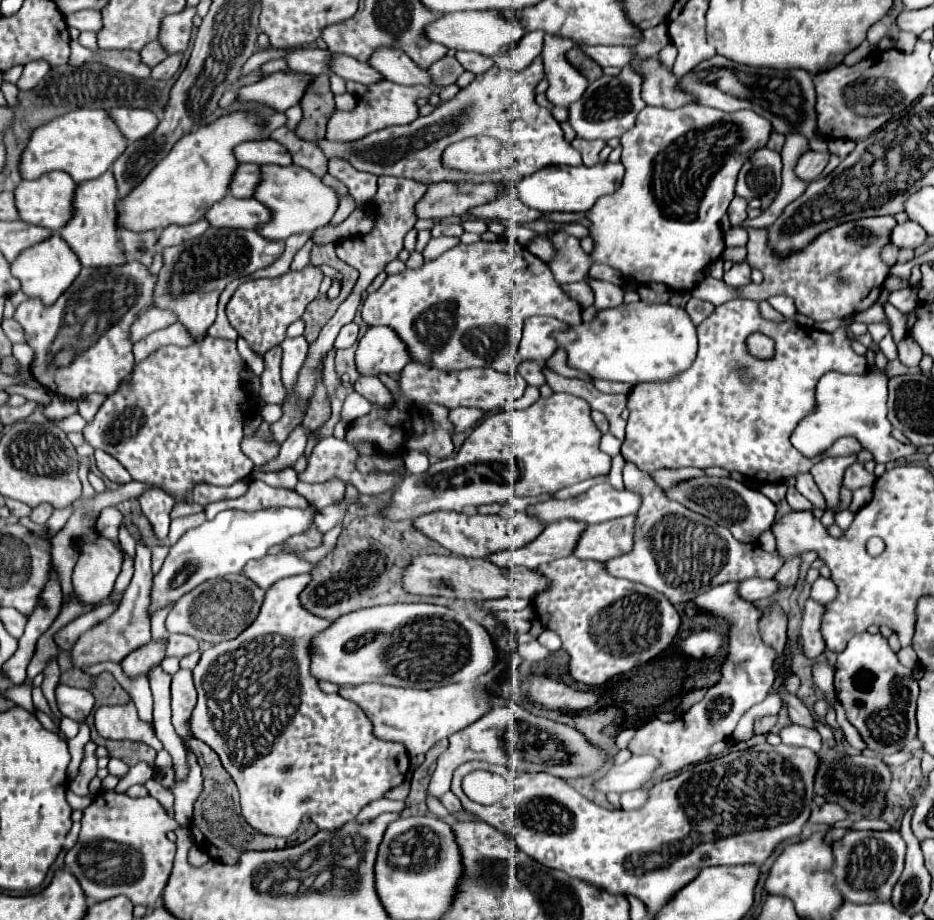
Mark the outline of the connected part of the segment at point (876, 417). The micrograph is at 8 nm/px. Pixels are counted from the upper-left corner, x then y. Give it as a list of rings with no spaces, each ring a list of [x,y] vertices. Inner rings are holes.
[[[869,365],[865,375],[845,375],[829,371],[821,377],[815,391],[813,413],[805,415],[791,435],[791,443],[805,457],[815,457],[829,449],[841,437],[855,437],[863,449],[867,449],[875,463],[887,463],[903,459],[917,451],[913,445],[903,445],[891,435],[891,423],[887,419],[887,375]]]

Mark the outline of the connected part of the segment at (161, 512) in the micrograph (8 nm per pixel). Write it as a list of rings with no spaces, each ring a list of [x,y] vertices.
[[[151,487],[139,495],[139,505],[141,505],[143,515],[151,521],[155,535],[159,539],[165,539],[169,531],[169,513],[175,501],[163,489]]]

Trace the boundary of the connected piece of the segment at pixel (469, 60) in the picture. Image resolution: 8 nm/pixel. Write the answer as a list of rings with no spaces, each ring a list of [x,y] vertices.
[[[459,51],[457,55],[457,61],[465,67],[465,71],[471,71],[475,75],[481,75],[485,71],[489,71],[493,67],[493,59],[485,57],[485,55],[477,55],[477,53],[463,53]]]

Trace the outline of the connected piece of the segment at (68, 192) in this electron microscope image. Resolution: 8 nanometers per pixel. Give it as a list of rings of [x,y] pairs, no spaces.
[[[63,171],[45,173],[39,179],[33,179],[33,181],[21,181],[17,185],[17,189],[13,191],[19,219],[29,223],[29,225],[45,227],[45,229],[51,229],[51,231],[61,231],[63,225],[71,217],[73,189],[75,189],[75,181],[67,173],[63,173]]]

